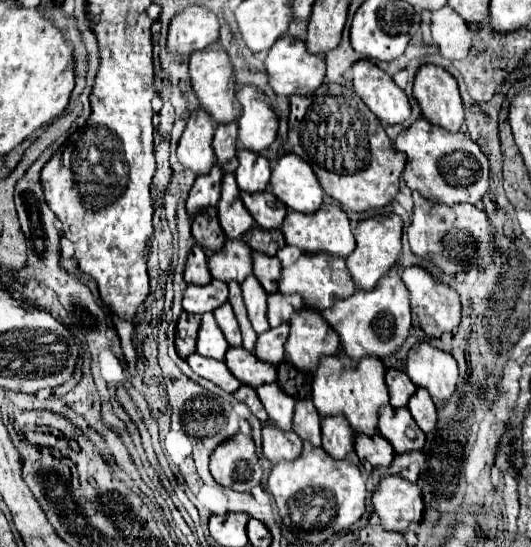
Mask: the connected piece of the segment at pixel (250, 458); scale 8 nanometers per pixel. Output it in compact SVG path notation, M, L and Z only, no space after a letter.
M234 434L210 454L212 478L236 492L250 492L262 480L262 466L250 434Z

